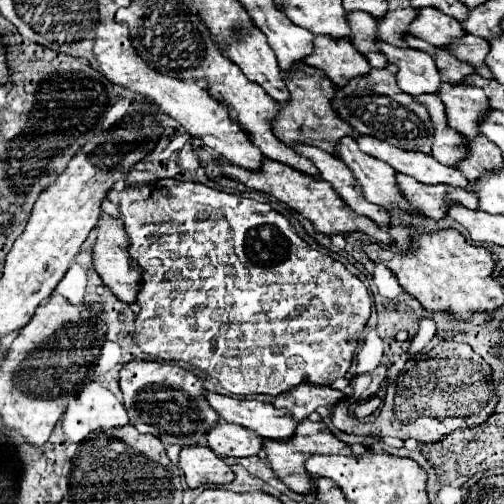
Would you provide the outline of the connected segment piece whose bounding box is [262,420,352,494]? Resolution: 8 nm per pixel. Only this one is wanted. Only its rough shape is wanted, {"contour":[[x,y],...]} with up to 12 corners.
{"contour":[[302,420],[292,440],[264,440],[262,458],[298,494],[314,494],[304,462],[352,456],[324,422]]}

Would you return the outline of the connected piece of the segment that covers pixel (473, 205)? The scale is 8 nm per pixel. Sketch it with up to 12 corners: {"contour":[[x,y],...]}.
{"contour":[[398,174],[408,202],[440,220],[452,204],[478,210],[478,198],[448,184],[426,186]]}

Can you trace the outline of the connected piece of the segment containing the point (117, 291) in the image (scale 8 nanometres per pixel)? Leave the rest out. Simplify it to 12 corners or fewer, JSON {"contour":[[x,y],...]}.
{"contour":[[102,214],[94,268],[134,304],[140,268],[130,260],[122,220]]}

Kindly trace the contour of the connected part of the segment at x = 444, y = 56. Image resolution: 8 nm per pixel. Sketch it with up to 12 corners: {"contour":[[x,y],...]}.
{"contour":[[408,36],[408,46],[428,52],[442,80],[462,84],[474,72],[450,50]]}

